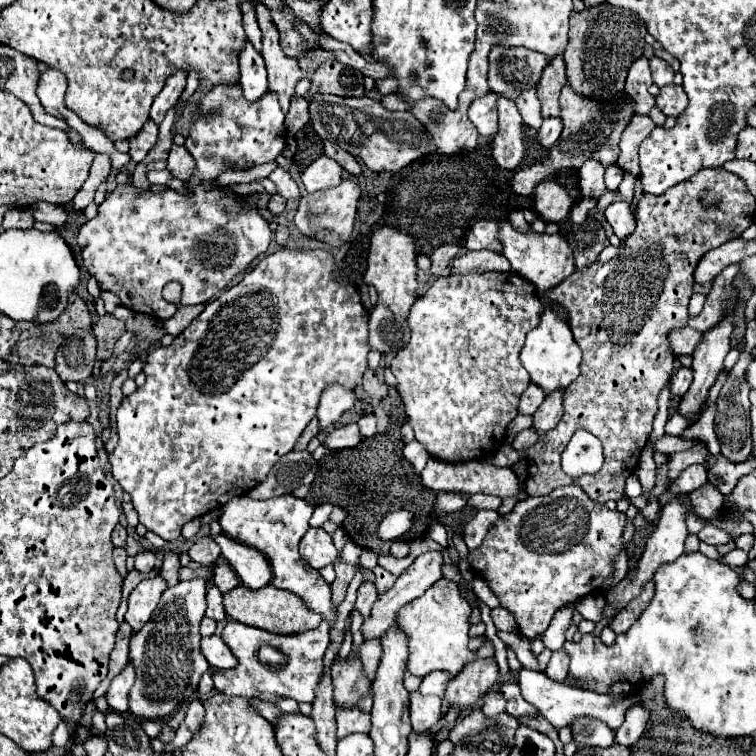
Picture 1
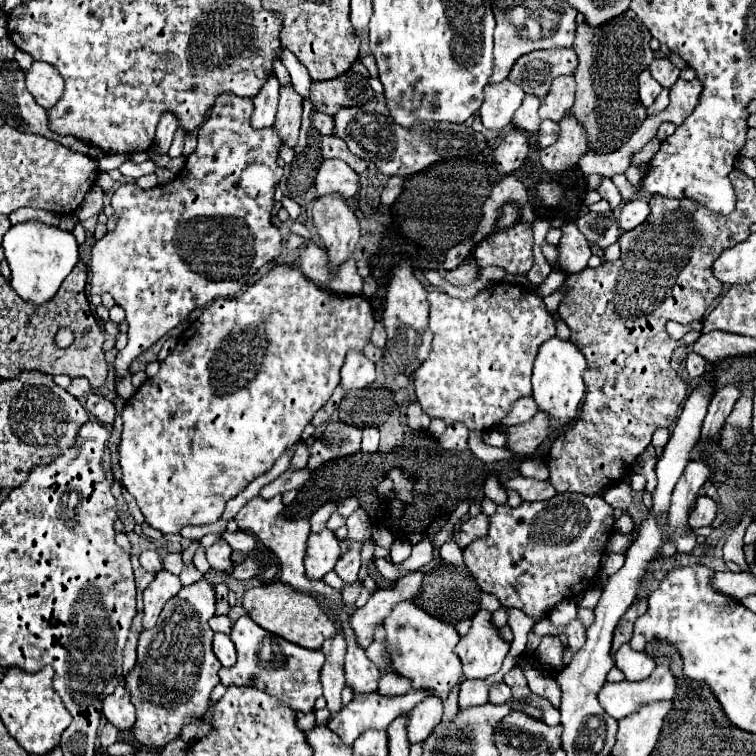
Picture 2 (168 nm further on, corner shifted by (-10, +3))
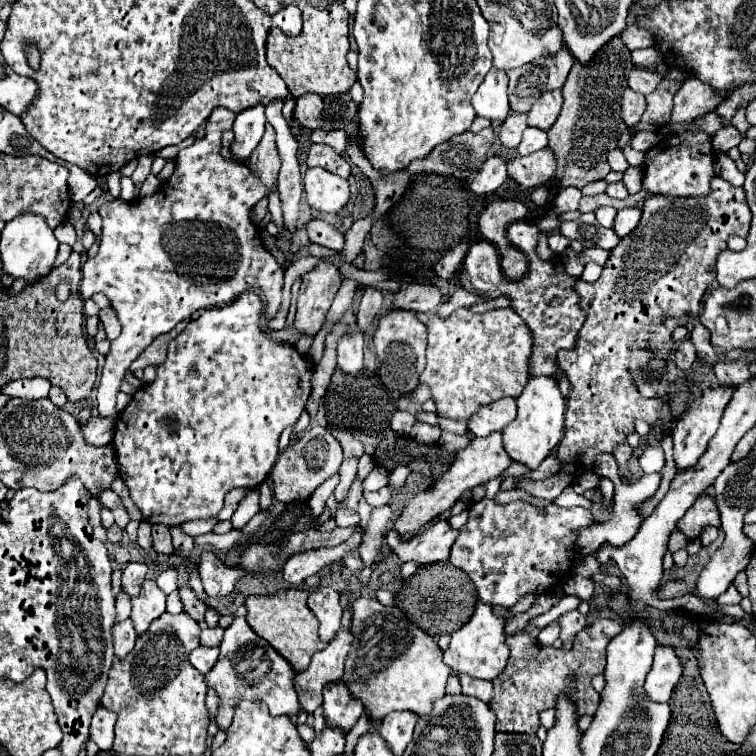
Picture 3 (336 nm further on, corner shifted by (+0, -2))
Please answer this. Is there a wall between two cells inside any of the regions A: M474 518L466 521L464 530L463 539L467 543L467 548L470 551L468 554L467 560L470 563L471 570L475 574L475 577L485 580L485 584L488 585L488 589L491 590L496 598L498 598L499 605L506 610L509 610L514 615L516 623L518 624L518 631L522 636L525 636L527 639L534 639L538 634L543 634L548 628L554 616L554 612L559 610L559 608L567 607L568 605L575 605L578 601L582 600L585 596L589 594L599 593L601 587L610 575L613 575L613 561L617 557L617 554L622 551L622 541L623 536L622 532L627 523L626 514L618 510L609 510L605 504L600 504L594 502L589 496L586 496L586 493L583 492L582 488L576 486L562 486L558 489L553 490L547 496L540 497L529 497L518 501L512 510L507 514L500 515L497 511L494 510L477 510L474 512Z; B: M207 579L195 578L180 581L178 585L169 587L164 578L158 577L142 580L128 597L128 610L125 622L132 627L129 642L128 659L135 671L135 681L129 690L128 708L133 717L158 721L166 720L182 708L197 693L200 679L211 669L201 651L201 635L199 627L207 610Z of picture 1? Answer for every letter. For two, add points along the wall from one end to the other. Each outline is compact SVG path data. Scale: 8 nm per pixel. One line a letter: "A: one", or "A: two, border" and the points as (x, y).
A: two, border (501, 515), (491, 524), (481, 542), (470, 551)
B: two, border (168, 586), (161, 593), (149, 619), (144, 625), (133, 632)

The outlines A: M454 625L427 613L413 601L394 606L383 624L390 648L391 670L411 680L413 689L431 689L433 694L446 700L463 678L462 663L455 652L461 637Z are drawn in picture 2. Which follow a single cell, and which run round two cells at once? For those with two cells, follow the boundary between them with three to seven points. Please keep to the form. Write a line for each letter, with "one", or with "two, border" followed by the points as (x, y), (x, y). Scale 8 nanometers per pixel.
A: one

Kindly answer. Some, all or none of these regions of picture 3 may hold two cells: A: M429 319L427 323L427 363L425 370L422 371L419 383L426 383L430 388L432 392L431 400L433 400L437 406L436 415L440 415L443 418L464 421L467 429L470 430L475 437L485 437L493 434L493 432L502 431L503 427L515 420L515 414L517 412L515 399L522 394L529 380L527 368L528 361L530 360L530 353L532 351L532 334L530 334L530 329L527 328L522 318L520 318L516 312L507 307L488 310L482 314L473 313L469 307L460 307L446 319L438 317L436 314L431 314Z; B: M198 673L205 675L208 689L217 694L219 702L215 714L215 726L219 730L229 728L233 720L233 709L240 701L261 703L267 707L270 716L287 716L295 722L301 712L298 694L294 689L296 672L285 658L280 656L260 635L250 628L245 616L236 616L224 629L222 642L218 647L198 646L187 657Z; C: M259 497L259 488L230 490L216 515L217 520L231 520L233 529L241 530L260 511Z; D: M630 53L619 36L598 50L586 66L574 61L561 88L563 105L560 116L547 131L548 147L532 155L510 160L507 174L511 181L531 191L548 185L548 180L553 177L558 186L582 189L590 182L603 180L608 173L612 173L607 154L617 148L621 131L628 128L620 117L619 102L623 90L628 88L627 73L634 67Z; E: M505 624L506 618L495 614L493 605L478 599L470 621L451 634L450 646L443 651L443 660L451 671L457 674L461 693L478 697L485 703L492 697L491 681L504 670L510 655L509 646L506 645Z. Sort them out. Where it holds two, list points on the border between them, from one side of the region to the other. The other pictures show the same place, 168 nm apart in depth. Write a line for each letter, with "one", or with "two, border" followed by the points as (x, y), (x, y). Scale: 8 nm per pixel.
A: two, border (514, 399), (510, 396), (504, 396), (483, 404), (466, 422)
B: two, border (218, 647), (216, 661), (205, 675)
C: two, border (247, 489), (237, 503), (231, 519)
D: two, border (547, 147), (554, 157), (553, 177)
E: two, border (457, 675), (465, 673), (472, 677), (488, 679), (490, 681)

